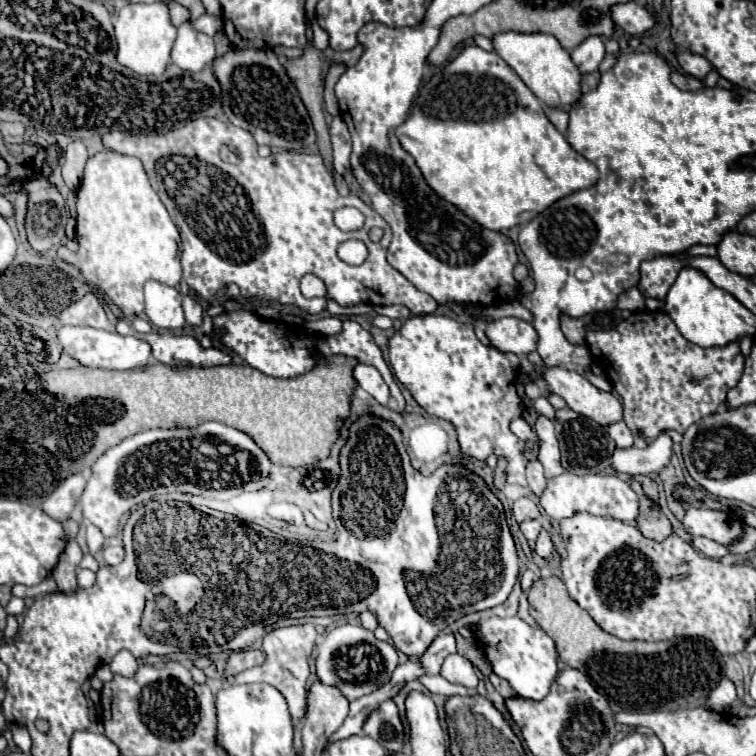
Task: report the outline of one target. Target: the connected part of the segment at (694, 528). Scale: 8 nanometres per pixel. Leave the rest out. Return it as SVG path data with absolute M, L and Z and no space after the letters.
M688 508L682 526L690 536L706 536L720 544L734 542L742 536L742 522L732 512Z

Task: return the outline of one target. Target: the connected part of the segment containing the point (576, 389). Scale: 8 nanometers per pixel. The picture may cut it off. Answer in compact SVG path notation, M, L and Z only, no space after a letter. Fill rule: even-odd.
M544 366L544 370L536 370L534 374L536 374L536 378L525 386L525 396L528 396L530 400L536 400L538 396L558 394L558 396L562 396L566 400L566 404L574 412L578 412L578 414L582 414L582 416L586 416L586 418L590 418L590 420L594 420L594 422L598 422L602 426L622 420L622 404L620 404L620 400L612 392L602 392L596 386L592 386L582 374L566 370L566 368L558 368L558 366L554 366L554 368Z

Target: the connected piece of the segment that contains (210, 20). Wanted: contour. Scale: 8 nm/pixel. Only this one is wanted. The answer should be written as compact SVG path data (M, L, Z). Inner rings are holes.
M204 14L200 18L196 18L192 22L192 26L199 32L205 33L209 36L214 36L217 32L223 30L223 22L221 17L208 16Z

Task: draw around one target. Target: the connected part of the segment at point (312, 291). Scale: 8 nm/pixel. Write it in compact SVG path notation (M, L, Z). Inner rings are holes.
M306 274L300 281L300 290L307 297L326 297L325 284L313 274Z

